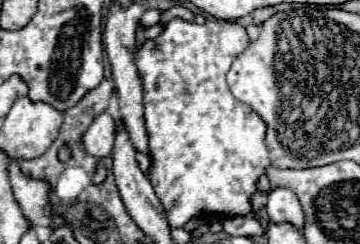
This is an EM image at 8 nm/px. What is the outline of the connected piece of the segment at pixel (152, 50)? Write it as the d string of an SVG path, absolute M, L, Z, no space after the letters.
M174 18L166 24L164 32L154 38L154 40L146 40L142 44L142 48L136 54L136 66L140 70L140 76L144 78L144 118L146 118L146 130L150 136L150 152L152 152L152 166L148 170L148 178L164 206L164 212L168 216L168 224L172 228L180 228L184 226L190 218L202 216L202 214L224 214L224 216L246 216L252 212L252 194L258 190L258 178L266 172L266 168L270 166L270 158L268 158L268 148L266 148L266 124L264 120L244 102L238 102L226 82L226 74L232 66L232 62L236 60L238 54L242 54L250 44L250 38L246 34L246 28L238 22L232 20L208 20L206 24L196 24L196 22L186 22L182 18Z

